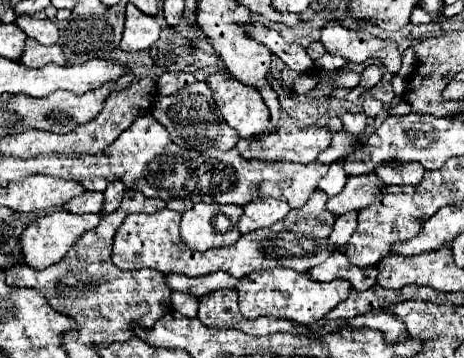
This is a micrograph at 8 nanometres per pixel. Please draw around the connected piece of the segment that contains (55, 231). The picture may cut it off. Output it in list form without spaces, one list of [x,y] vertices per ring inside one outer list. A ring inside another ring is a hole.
[[[55,211],[49,213],[41,219],[37,219],[35,223],[31,223],[23,233],[21,233],[21,259],[25,265],[29,265],[31,269],[45,269],[49,265],[59,263],[65,253],[69,251],[69,247],[89,229],[97,227],[97,223],[101,221],[99,215],[69,215],[65,211]]]

